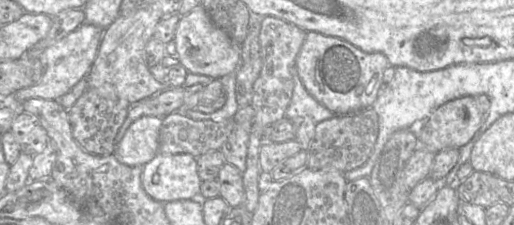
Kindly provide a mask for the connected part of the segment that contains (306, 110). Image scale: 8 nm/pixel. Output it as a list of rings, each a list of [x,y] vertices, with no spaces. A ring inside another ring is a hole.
[[[296,69],[293,70],[294,89],[285,117],[293,119],[297,116],[309,116],[316,123],[329,119],[334,112],[318,102],[303,86]]]

